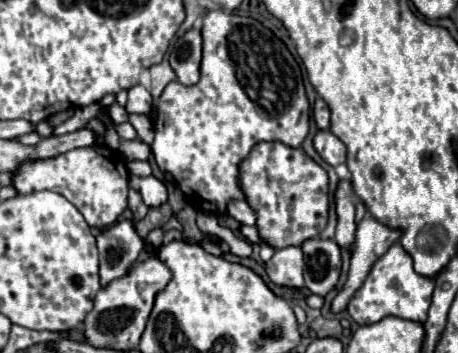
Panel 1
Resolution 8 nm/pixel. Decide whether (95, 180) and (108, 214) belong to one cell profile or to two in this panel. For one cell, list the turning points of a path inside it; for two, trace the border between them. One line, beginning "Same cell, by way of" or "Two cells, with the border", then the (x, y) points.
Same cell, by way of (103, 187), (114, 207)

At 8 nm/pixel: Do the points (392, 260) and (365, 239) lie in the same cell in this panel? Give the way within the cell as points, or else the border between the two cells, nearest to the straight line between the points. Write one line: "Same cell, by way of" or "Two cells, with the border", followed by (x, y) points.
Two cells, with the border (347, 309), (349, 301), (352, 300), (356, 292), (364, 285), (376, 260), (384, 256), (392, 244), (399, 241)

